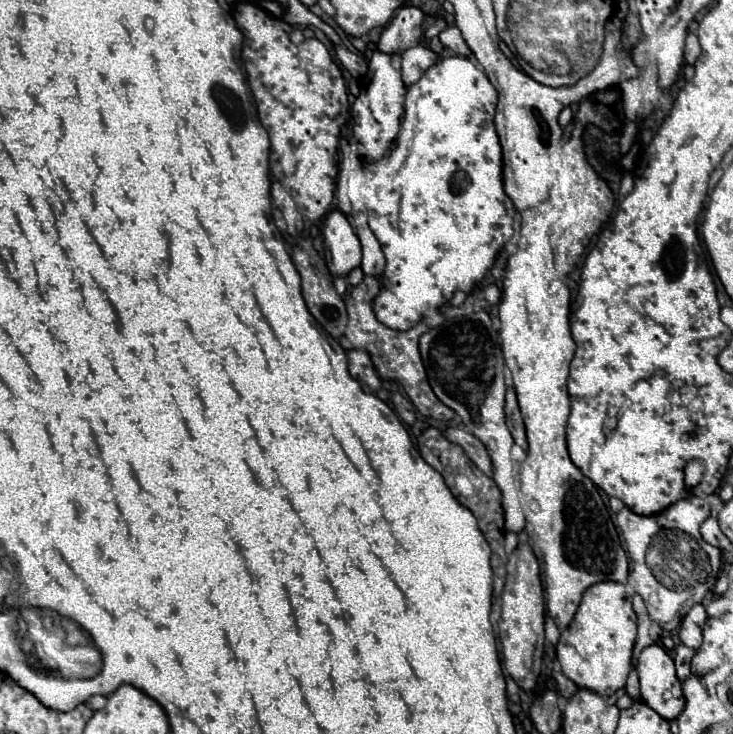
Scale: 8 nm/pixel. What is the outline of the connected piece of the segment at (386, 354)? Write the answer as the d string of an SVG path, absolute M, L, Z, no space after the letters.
M366 275L362 279L362 283L354 285L354 289L350 293L350 307L348 307L350 323L346 327L346 337L350 339L350 343L354 347L362 347L372 355L372 361L374 361L374 365L382 377L398 379L404 385L410 401L416 405L416 409L424 417L443 422L450 421L454 417L454 411L436 399L436 395L432 393L432 389L426 381L426 371L424 371L420 351L418 351L418 331L416 329L394 331L394 329L382 325L372 311L372 299L378 295L378 291L380 291L380 283L372 275Z

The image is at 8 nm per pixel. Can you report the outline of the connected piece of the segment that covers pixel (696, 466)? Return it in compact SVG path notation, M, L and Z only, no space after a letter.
M690 461L690 463L686 465L684 473L686 473L686 487L688 487L688 489L692 489L694 485L698 485L698 483L700 483L702 473L704 473L704 465L702 465L700 461Z

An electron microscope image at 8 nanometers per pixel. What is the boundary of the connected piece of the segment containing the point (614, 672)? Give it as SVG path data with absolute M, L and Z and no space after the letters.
M598 581L584 591L574 619L560 633L556 653L564 673L578 687L588 687L608 697L626 685L626 677L632 671L634 643L636 613L632 611L626 587L618 581Z

